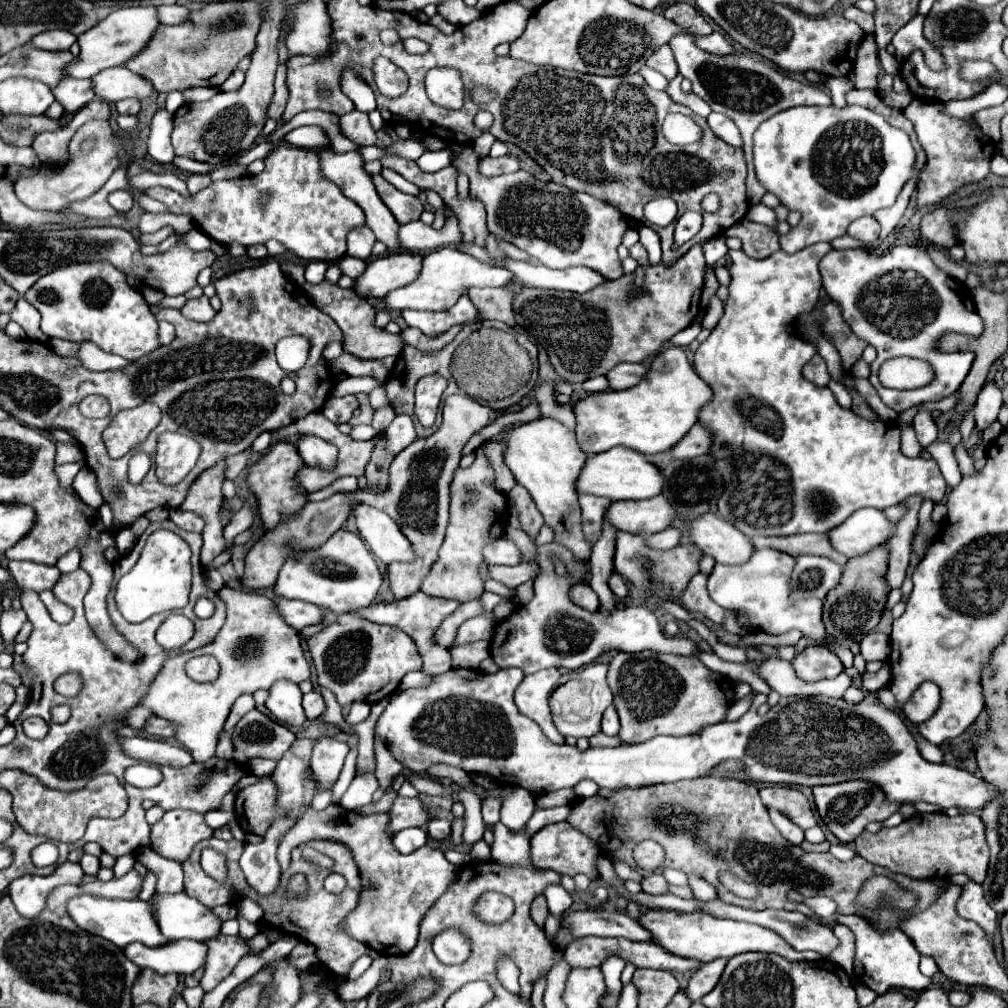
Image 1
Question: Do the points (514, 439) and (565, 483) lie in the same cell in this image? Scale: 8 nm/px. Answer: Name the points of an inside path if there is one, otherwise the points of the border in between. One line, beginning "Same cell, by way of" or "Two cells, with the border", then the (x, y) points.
Same cell, by way of (538, 464)

